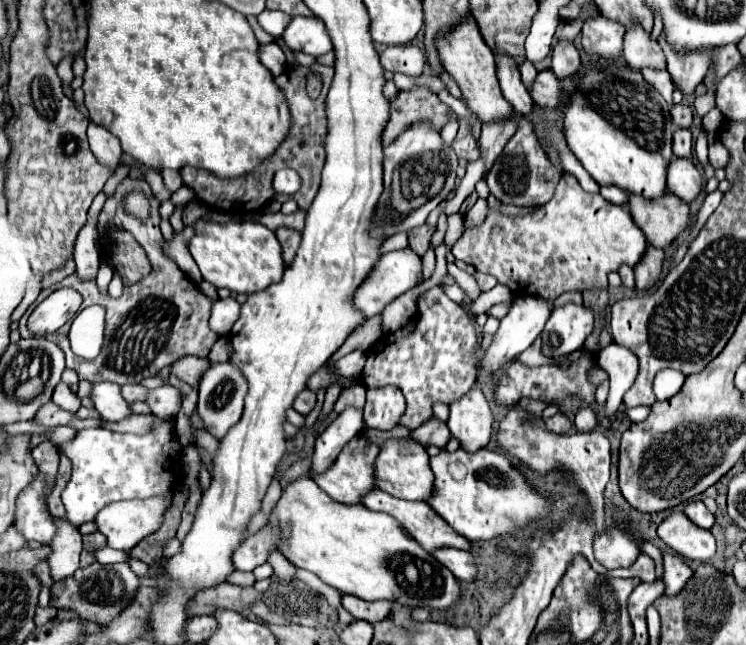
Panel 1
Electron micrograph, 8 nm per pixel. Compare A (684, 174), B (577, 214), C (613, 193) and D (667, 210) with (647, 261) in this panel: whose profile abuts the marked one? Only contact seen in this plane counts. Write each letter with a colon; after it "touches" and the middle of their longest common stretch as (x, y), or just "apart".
A: apart
B: touches (642, 255)
C: apart
D: touches (654, 246)

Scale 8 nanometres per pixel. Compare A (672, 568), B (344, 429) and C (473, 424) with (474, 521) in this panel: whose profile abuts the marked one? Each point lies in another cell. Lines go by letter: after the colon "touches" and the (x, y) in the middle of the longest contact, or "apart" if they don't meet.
A: apart
B: apart
C: touches (471, 452)

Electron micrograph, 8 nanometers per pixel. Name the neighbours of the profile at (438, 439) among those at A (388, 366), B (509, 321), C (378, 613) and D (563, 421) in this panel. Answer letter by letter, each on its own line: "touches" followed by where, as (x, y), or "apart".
A: touches (422, 424)
B: apart
C: apart
D: apart

